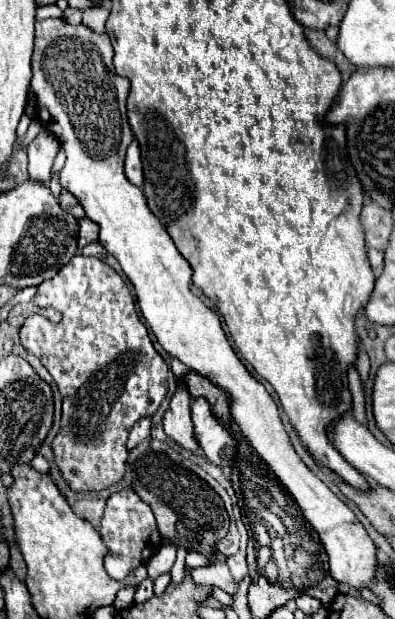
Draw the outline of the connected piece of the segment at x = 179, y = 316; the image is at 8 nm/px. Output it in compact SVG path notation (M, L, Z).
M65 19L35 21L31 67L31 89L37 93L39 119L55 133L67 155L65 167L59 171L61 187L71 191L85 213L99 223L99 243L119 261L123 273L133 283L139 309L157 341L169 357L179 359L191 371L229 393L231 413L241 433L295 499L303 519L319 533L329 555L333 579L345 583L349 589L371 589L379 565L373 539L357 515L299 459L281 425L277 405L231 349L217 313L191 295L191 265L181 257L161 221L153 217L143 191L123 173L125 151L133 139L125 105L131 85L113 69L109 35L93 33L85 25L73 27Z

